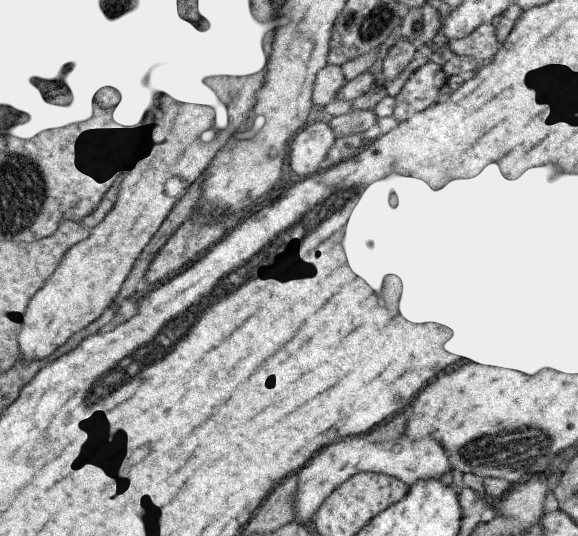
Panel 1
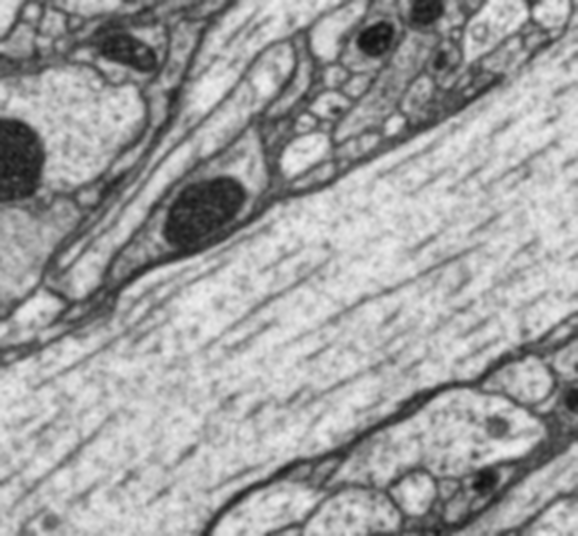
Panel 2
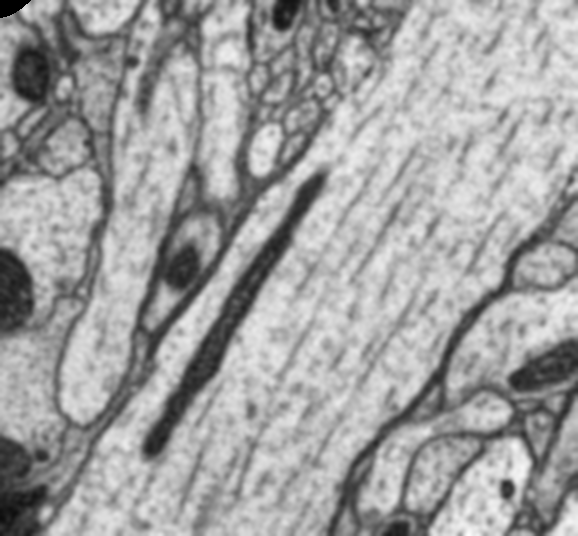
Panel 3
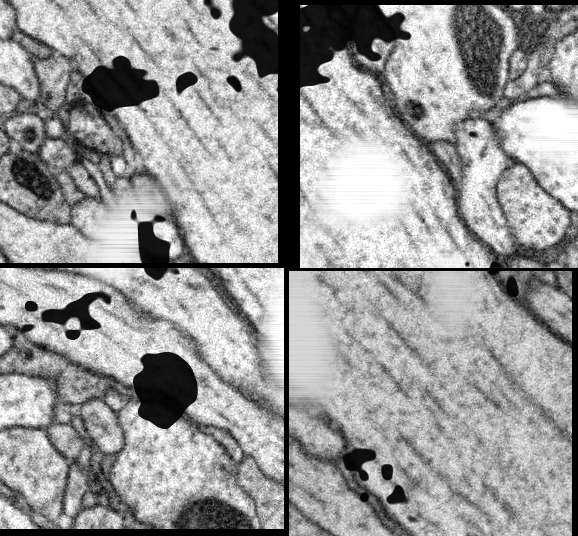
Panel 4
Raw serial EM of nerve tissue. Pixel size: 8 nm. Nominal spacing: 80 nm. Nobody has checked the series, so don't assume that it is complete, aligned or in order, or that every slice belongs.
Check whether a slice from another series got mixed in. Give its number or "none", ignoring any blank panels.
none

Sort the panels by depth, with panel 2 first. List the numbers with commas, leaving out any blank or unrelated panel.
2, 3, 1, 4

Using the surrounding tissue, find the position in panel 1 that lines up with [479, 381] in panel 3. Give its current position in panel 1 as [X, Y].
[430, 438]

